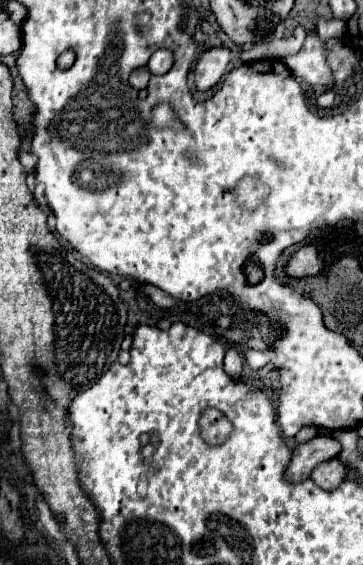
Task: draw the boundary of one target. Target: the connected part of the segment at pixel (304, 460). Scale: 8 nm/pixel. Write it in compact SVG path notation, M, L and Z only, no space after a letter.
M318 435L312 441L298 445L292 451L292 461L288 465L286 479L294 483L308 479L312 469L318 463L334 459L340 451L342 451L342 445L334 437L328 437L328 435Z

